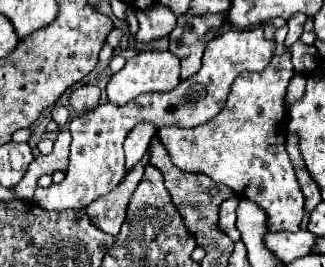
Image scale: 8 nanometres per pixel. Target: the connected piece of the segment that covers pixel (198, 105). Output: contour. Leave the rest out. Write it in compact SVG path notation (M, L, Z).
M244 29L244 31L226 31L212 39L204 51L202 67L196 75L182 81L178 87L166 93L148 93L136 97L126 105L104 103L90 111L80 113L70 121L72 147L70 147L70 165L66 177L58 185L50 185L46 189L36 189L34 203L40 203L42 209L84 209L98 197L110 193L125 178L126 169L120 165L122 143L126 135L138 121L152 121L158 129L162 125L178 125L178 127L196 127L212 119L226 105L226 97L230 93L232 81L242 71L262 71L272 59L274 41L266 41L262 37L262 29Z

